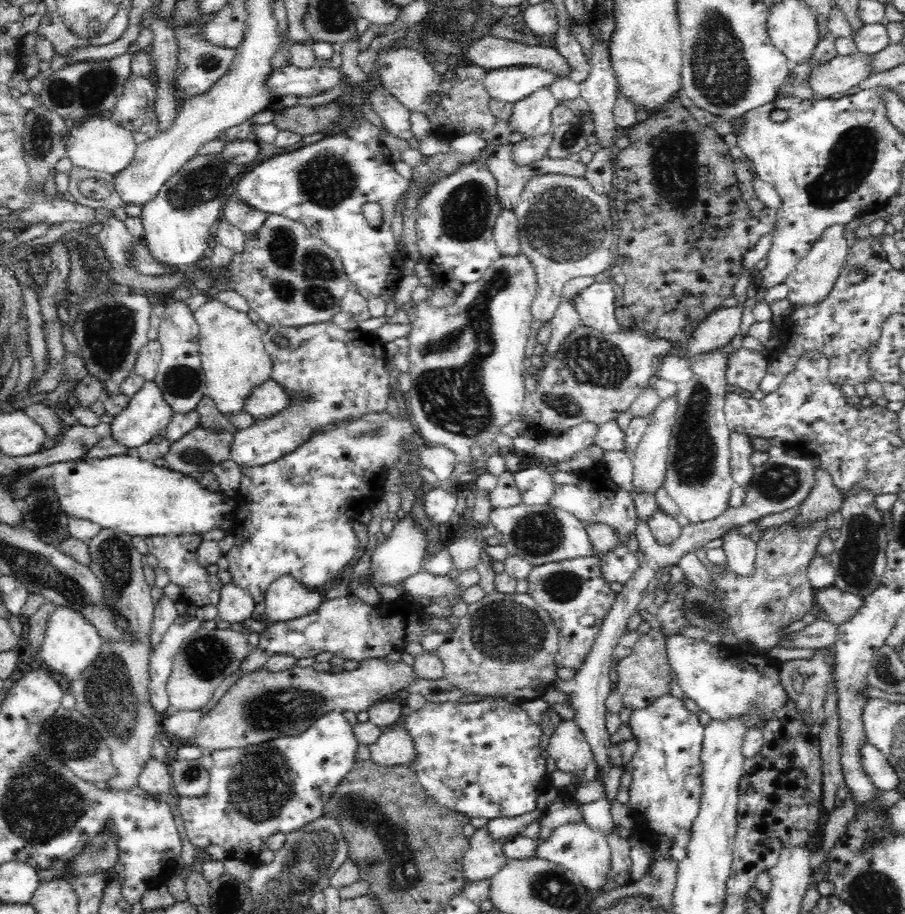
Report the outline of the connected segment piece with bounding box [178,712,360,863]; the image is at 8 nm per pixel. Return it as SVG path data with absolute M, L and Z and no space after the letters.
M328 712L302 733L245 748L211 752L214 762L208 770L209 788L206 794L192 798L178 797L187 837L195 847L222 846L227 852L226 858L256 863L258 854L266 848L265 842L272 834L298 831L298 828L324 815L324 804L358 761L356 754L360 743L353 727L340 712Z

